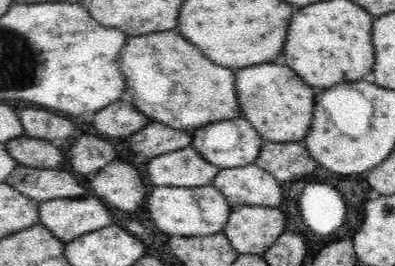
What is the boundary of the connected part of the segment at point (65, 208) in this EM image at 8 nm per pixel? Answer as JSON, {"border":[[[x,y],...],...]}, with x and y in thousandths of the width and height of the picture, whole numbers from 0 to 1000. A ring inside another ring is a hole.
{"border":[[[238,741],[101,756],[101,835],[165,914],[289,835],[278,774]]]}

